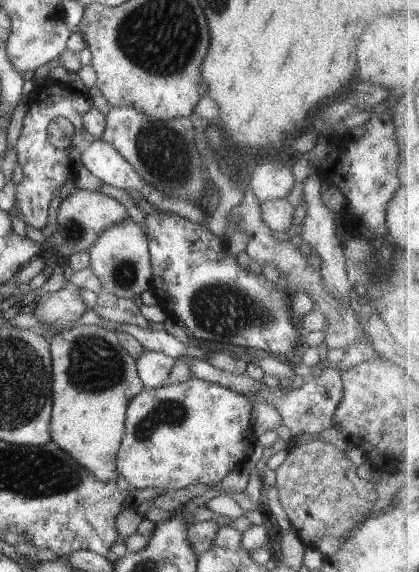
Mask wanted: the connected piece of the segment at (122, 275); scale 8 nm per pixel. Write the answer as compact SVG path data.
M130 217L112 223L98 235L97 243L88 250L90 270L102 286L103 292L112 293L118 299L134 300L144 291L151 289L152 267L146 233Z

